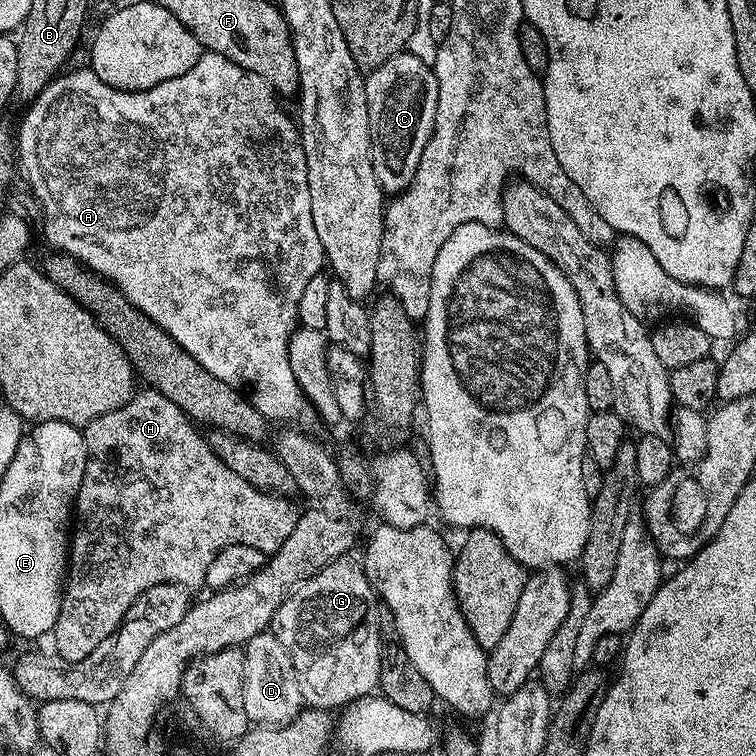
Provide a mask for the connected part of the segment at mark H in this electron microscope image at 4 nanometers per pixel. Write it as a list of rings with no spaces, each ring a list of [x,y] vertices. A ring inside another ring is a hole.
[[[144,386],[133,391],[131,398],[122,407],[94,418],[90,423],[83,425],[82,431],[86,442],[86,470],[82,474],[82,486],[78,490],[74,505],[74,527],[70,532],[70,551],[66,565],[66,583],[60,597],[60,613],[50,633],[51,639],[56,639],[54,652],[62,659],[74,663],[93,653],[94,648],[104,638],[109,638],[116,632],[116,628],[123,623],[127,611],[130,610],[131,604],[143,592],[150,590],[150,586],[180,584],[189,590],[203,589],[210,562],[214,562],[218,553],[226,550],[228,546],[254,546],[254,550],[271,554],[278,551],[282,542],[286,542],[286,538],[290,538],[290,530],[294,523],[291,504],[293,501],[258,490],[250,486],[250,482],[238,478],[238,474],[234,474],[234,470],[227,468],[218,458],[218,454],[214,454],[205,435],[193,421],[189,420],[188,415],[178,410],[178,406],[170,402],[170,398],[162,398],[162,394],[158,394],[152,388]]]

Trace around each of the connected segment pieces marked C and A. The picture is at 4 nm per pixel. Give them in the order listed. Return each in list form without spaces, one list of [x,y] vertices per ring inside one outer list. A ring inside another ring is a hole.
[[[405,50],[391,56],[382,66],[367,73],[364,81],[370,118],[370,150],[374,178],[385,194],[399,194],[407,188],[418,170],[422,150],[434,130],[438,110],[438,82],[433,65]]]
[[[205,51],[198,58],[198,62],[194,66],[190,66],[190,70],[186,70],[186,74],[171,76],[166,82],[141,92],[127,92],[121,88],[110,86],[106,82],[102,82],[102,78],[98,78],[98,74],[94,74],[87,67],[80,68],[77,72],[67,72],[65,71],[57,76],[56,79],[51,80],[42,90],[42,94],[38,94],[38,98],[27,105],[25,112],[28,113],[25,114],[24,121],[20,124],[20,136],[18,132],[18,164],[19,167],[20,164],[24,167],[24,176],[28,179],[28,184],[32,187],[32,192],[36,195],[36,200],[40,203],[41,210],[44,211],[44,232],[48,235],[49,242],[52,243],[51,247],[55,251],[64,252],[67,256],[81,260],[91,272],[104,276],[108,279],[108,283],[120,288],[122,294],[126,294],[126,298],[130,298],[130,302],[134,302],[134,306],[138,306],[138,310],[142,310],[154,323],[162,326],[162,330],[166,330],[166,334],[170,334],[170,338],[174,338],[174,342],[178,342],[178,346],[182,346],[182,350],[186,350],[186,354],[190,354],[198,362],[202,362],[202,366],[206,366],[206,370],[210,370],[210,374],[214,374],[214,378],[222,378],[222,382],[226,382],[232,388],[243,392],[246,399],[264,415],[265,420],[275,422],[275,420],[298,419],[304,411],[309,411],[310,405],[304,397],[304,391],[300,389],[298,382],[294,378],[294,370],[290,370],[288,342],[292,339],[292,333],[298,327],[300,319],[298,302],[302,302],[302,290],[306,290],[306,282],[310,282],[310,278],[321,275],[326,261],[322,250],[322,242],[318,242],[318,230],[314,230],[314,214],[310,214],[310,186],[306,178],[306,154],[300,141],[300,129],[297,121],[293,117],[291,120],[280,109],[279,102],[281,103],[281,101],[278,99],[277,93],[264,79],[258,74],[254,74],[234,62],[230,62],[230,58],[226,58],[217,52]],[[219,332],[240,332],[240,336],[216,336]]]

